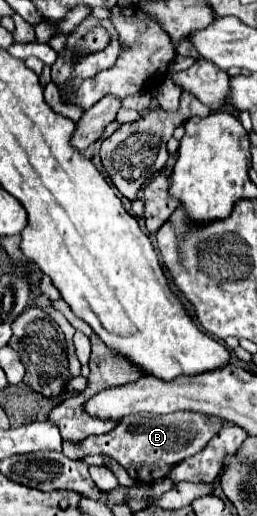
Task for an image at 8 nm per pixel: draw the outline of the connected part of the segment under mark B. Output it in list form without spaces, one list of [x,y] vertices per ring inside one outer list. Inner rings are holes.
[[[176,411],[170,415],[130,415],[124,417],[110,433],[106,435],[90,435],[82,445],[73,445],[71,441],[63,440],[62,453],[69,459],[82,459],[86,455],[112,455],[132,479],[140,479],[144,483],[156,483],[166,477],[170,465],[184,461],[186,457],[196,455],[206,447],[206,443],[220,431],[222,419],[208,417],[194,411]]]

